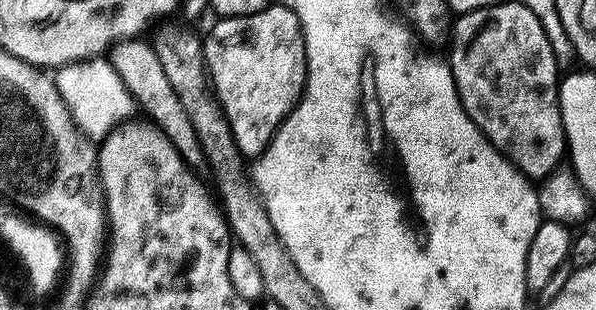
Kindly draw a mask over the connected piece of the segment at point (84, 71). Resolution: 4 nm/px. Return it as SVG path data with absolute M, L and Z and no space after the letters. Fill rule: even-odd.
M109 60L69 62L56 71L55 85L61 101L69 108L73 123L90 140L106 138L115 127L134 117L133 95Z

